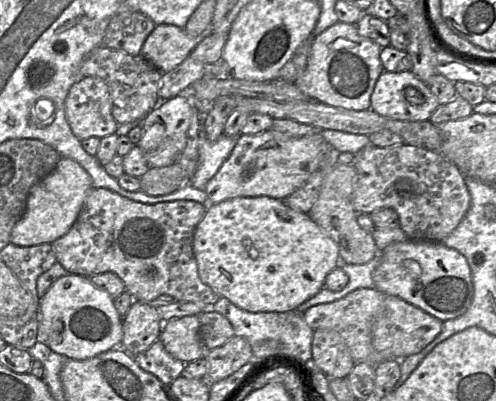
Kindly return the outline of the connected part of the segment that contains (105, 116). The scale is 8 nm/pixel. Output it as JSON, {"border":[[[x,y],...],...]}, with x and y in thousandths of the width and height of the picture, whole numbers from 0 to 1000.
{"border":[[[171,190],[149,207],[131,249],[131,277],[147,334],[161,349],[185,339],[208,344],[236,324],[238,307],[226,289],[226,249],[218,214],[200,192]]]}

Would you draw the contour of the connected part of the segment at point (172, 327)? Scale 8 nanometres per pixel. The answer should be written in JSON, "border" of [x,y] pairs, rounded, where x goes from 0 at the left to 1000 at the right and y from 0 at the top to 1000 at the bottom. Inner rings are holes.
{"border":[[[399,786],[347,796],[329,808],[321,848],[349,893],[377,908],[413,890],[401,815]]]}

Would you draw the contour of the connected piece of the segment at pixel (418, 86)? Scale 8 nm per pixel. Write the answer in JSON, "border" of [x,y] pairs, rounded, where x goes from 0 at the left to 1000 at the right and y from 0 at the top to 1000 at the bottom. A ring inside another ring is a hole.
{"border":[[[772,177],[762,192],[746,244],[748,267],[758,282],[798,299],[857,302],[887,262],[863,212],[831,177]]]}

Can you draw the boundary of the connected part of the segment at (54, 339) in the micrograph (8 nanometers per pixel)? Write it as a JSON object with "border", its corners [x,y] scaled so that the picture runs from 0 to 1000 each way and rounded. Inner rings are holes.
{"border":[[[137,681],[135,686],[115,696],[101,713],[101,718],[95,723],[89,738],[81,746],[77,848],[79,853],[85,853],[93,863],[97,863],[111,880],[121,883],[135,895],[165,900],[181,895],[202,880],[220,875],[224,870],[250,873],[250,863],[246,858],[246,843],[248,843],[248,791],[244,791],[244,786],[238,781],[234,771],[232,746],[228,746],[216,726],[190,711],[179,691]]]}

